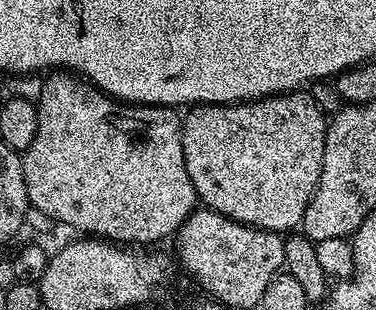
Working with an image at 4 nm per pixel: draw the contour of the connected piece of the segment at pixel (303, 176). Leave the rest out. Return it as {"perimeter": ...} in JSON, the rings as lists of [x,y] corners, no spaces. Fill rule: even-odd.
{"perimeter":[[[309,91],[276,93],[273,97],[259,97],[255,101],[239,101],[236,105],[192,106],[184,114],[181,123],[181,138],[183,139],[183,163],[187,163],[187,175],[191,175],[191,183],[197,192],[198,202],[206,209],[213,209],[216,213],[230,217],[232,221],[253,225],[256,229],[266,229],[268,233],[285,235],[296,230],[307,211],[307,203],[311,203],[311,195],[315,191],[315,187],[319,183],[319,175],[323,171],[326,124],[327,115],[315,103],[313,94]]]}

